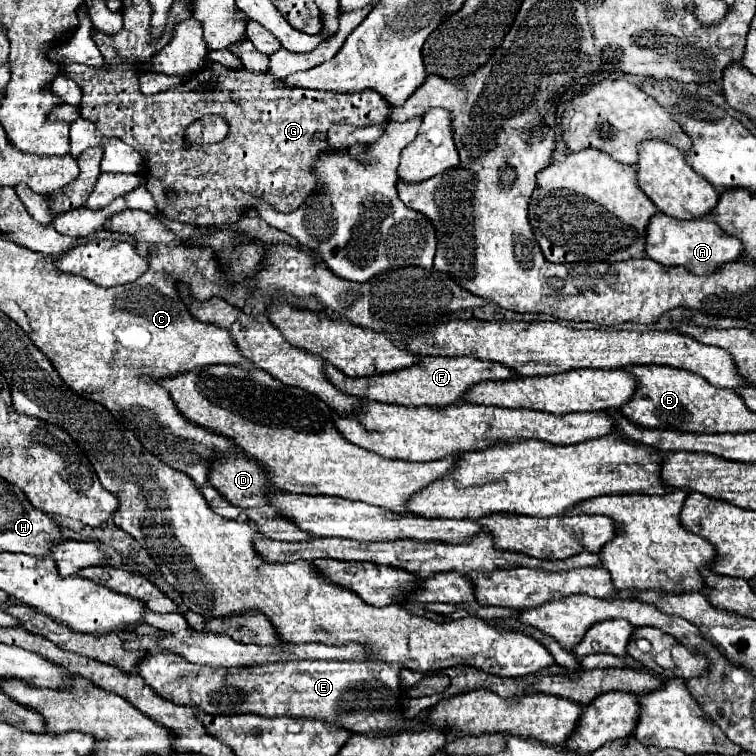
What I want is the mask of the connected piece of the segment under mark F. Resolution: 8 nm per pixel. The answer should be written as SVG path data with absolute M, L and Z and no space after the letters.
M422 357L420 363L416 363L412 369L400 369L396 373L384 373L376 377L346 377L342 371L338 371L334 365L326 363L326 377L344 393L350 393L360 399L368 401L384 401L384 403L398 403L404 407L444 407L444 405L454 405L458 403L470 389L472 385L478 385L482 381L508 381L508 379L518 379L520 375L494 361L480 361L474 357Z

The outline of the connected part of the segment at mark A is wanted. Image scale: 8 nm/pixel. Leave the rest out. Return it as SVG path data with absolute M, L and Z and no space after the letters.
M660 213L660 215L654 215L648 223L646 253L650 259L666 267L686 267L692 275L708 275L720 269L722 265L736 261L744 253L744 247L740 239L724 233L710 219L682 221L682 219L674 219L670 215Z

